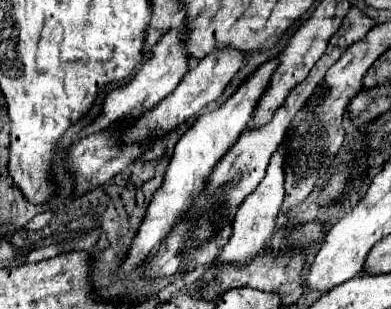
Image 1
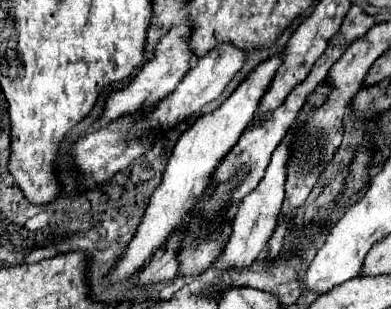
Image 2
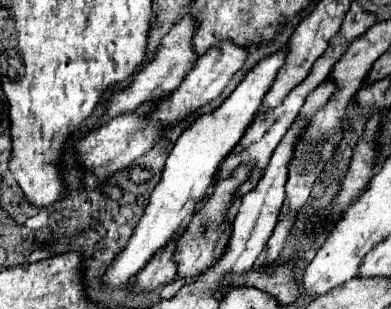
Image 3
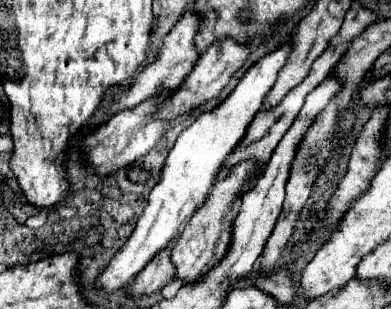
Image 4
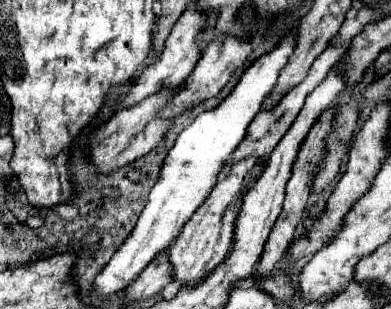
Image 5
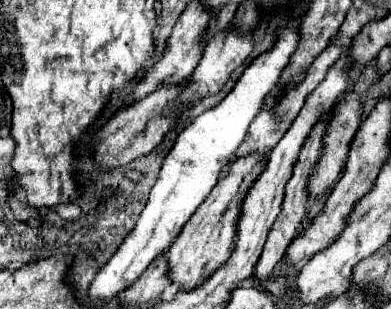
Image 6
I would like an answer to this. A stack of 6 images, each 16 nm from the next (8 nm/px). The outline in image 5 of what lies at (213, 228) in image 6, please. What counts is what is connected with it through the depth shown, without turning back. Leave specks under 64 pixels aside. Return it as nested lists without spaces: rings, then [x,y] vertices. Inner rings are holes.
[[[246,160],[246,164],[236,164],[236,168],[230,168],[230,172],[216,182],[216,188],[212,188],[208,200],[194,212],[192,220],[188,220],[182,234],[176,238],[170,250],[170,260],[174,266],[174,280],[182,282],[182,286],[198,284],[228,256],[234,238],[238,204],[246,194],[248,180],[252,180],[252,172],[256,172],[256,164],[252,164],[252,160]]]

